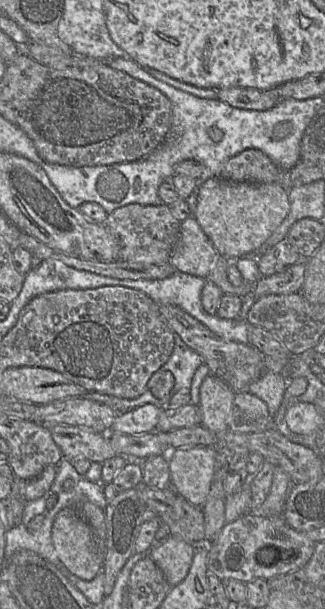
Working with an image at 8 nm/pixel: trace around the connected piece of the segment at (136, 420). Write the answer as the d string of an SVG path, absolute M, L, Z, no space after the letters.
M152 404L135 408L127 413L118 414L109 433L139 435L156 431L159 417L164 408Z

